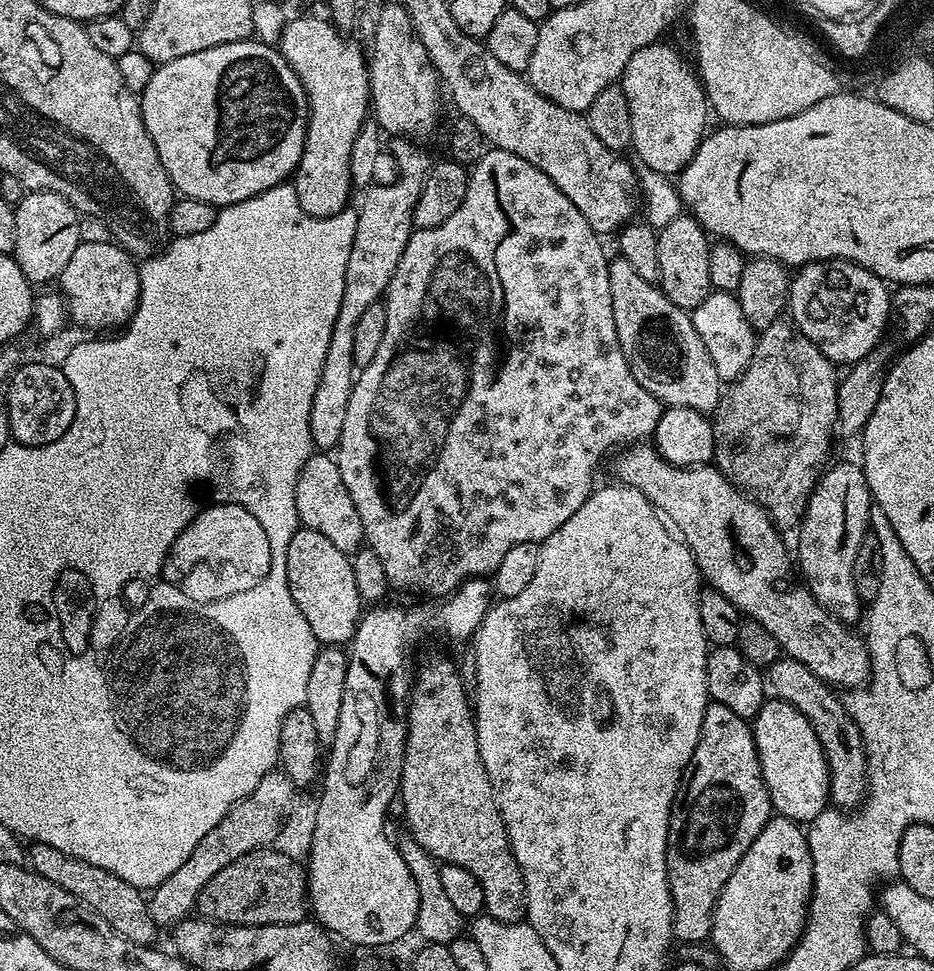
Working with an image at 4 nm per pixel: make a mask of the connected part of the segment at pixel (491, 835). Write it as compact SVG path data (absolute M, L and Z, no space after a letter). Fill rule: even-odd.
M432 656L424 665L417 667L414 672L412 682L412 694L406 709L406 719L408 722L408 737L404 747L404 765L400 775L400 786L398 789L399 803L404 803L404 816L408 819L407 831L410 835L424 847L437 862L462 866L462 870L470 870L478 882L482 882L482 894L484 895L484 912L493 916L498 922L507 924L519 924L528 915L528 903L526 902L526 886L524 885L524 875L518 866L518 862L512 853L512 847L508 841L508 835L504 829L504 823L500 817L500 811L496 805L496 798L492 794L492 783L486 774L486 766L482 762L482 754L478 750L478 734L476 733L476 718L474 715L474 704L466 691L462 688L462 681L459 677L457 661L447 660L444 656Z

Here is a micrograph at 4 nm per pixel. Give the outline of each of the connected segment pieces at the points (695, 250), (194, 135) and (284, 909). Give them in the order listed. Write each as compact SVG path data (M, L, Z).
M681 214L659 229L657 244L660 291L670 298L670 302L674 302L674 306L685 310L697 308L713 291L710 282L709 233L690 214Z
M255 38L230 42L222 46L214 46L210 50L198 50L198 54L186 54L182 58L174 58L174 62L159 65L150 78L150 86L139 93L142 118L146 122L146 130L158 150L158 158L162 158L162 166L166 166L166 174L172 179L173 189L181 197L198 202L213 204L217 210L246 202L246 198L262 194L274 186L285 183L295 173L298 162L302 158L302 150L308 133L308 96L304 93L298 74L286 62L279 47L271 44L261 44Z
M275 847L259 848L257 852L227 864L201 890L195 911L205 920L225 926L274 926L297 924L309 911L308 877L303 863L295 864Z

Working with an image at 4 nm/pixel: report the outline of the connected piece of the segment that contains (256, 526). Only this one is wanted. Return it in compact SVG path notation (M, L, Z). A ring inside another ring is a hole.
M200 494L196 498L196 516L190 522L184 523L184 529L176 536L172 536L172 544L168 544L168 548L164 548L164 566L162 575L166 582L170 582L170 587L174 590L182 590L191 595L193 600L221 600L222 598L230 598L230 594L242 594L242 590L251 588L253 583L266 578L266 574L272 572L272 540L268 540L268 528L264 528L261 516L256 516L256 512L252 512L252 508L248 508L248 504L242 503L240 500L228 500L227 498L214 498L211 494Z

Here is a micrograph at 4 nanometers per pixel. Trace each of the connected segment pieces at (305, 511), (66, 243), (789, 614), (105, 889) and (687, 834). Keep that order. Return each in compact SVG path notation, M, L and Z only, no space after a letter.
M313 454L302 466L298 474L298 490L294 490L294 502L298 506L298 518L303 527L318 530L338 550L355 554L365 543L362 530L362 518L358 518L358 509L346 482L342 482L342 470L338 470L335 459L328 454Z
M25 191L15 209L12 252L22 274L26 274L26 278L36 286L46 283L47 280L55 281L82 242L81 213L76 211L76 207L69 200L53 192Z
M637 442L625 447L615 460L616 472L620 475L617 476L619 483L636 488L657 512L667 517L671 527L682 537L684 545L692 551L692 557L700 567L701 577L706 581L707 587L718 590L718 594L726 594L726 598L730 598L730 602L734 602L734 606L747 619L766 626L766 630L770 630L770 634L778 638L781 653L785 657L796 659L803 666L809 667L818 678L837 689L851 690L869 683L872 660L868 656L865 637L861 633L859 636L852 632L856 630L841 622L837 616L831 616L812 597L812 591L797 579L789 545L787 548L780 537L783 536L781 529L777 528L757 500L738 491L719 468L679 468L664 459L648 442Z
M45 843L32 844L28 850L28 860L34 872L54 882L56 886L61 886L67 893L74 894L88 908L105 918L106 922L128 941L148 947L157 943L158 926L153 922L147 899L141 889L131 886L100 866L82 862L81 859L75 859L72 855L64 854L52 846L46 846Z
M709 703L682 795L668 823L666 870L672 895L672 931L679 943L696 944L711 937L712 915L722 886L772 815L751 723L727 706Z

